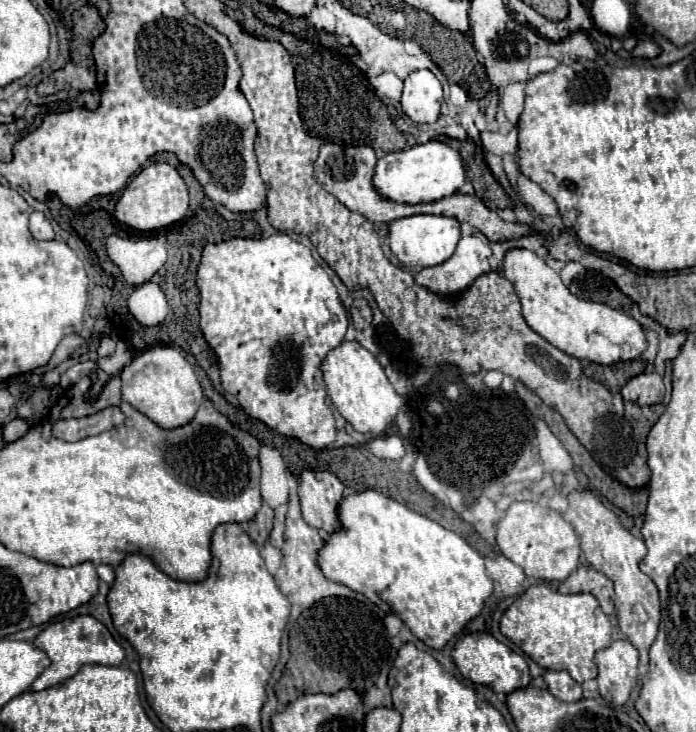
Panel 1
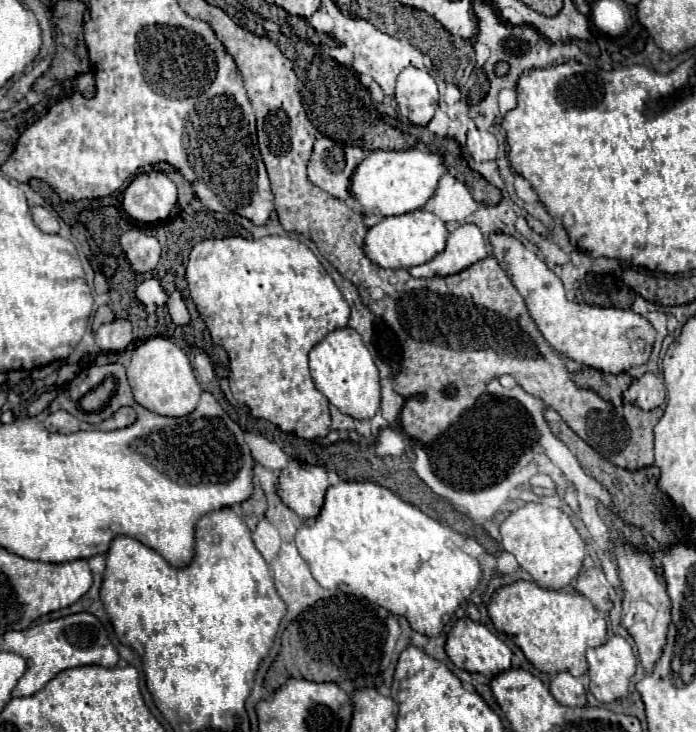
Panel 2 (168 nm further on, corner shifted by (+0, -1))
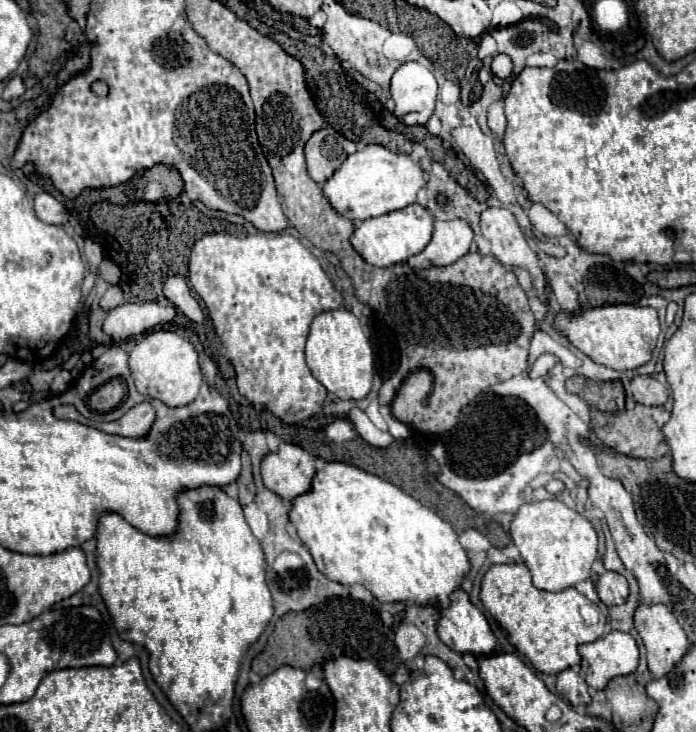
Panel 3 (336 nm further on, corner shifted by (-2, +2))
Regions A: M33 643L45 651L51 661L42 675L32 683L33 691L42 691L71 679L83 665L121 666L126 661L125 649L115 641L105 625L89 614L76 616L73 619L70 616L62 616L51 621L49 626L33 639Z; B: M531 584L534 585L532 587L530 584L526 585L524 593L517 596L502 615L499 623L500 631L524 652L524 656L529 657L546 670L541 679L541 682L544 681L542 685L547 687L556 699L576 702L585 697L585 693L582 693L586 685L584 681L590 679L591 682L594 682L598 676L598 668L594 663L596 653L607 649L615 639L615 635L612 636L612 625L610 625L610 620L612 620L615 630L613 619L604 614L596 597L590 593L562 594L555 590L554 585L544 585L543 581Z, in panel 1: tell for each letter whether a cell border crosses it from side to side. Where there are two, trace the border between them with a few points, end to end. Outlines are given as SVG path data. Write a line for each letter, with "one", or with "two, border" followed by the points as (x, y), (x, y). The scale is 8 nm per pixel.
A: one
B: two, border (546, 670), (565, 670), (583, 685)

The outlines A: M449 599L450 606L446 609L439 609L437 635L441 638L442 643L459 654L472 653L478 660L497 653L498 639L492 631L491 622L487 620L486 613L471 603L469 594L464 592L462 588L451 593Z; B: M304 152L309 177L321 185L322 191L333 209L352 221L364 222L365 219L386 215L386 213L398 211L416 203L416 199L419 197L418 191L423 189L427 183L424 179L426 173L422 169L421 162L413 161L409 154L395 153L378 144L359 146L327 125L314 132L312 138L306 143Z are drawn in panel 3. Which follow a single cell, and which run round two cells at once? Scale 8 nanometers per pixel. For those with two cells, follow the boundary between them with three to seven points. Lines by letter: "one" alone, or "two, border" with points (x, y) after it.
A: one
B: two, border (359, 146), (339, 165), (323, 185)

